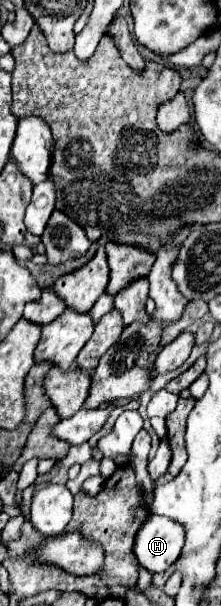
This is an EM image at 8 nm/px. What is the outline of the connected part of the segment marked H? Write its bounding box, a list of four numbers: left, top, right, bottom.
[134,514,184,574]

